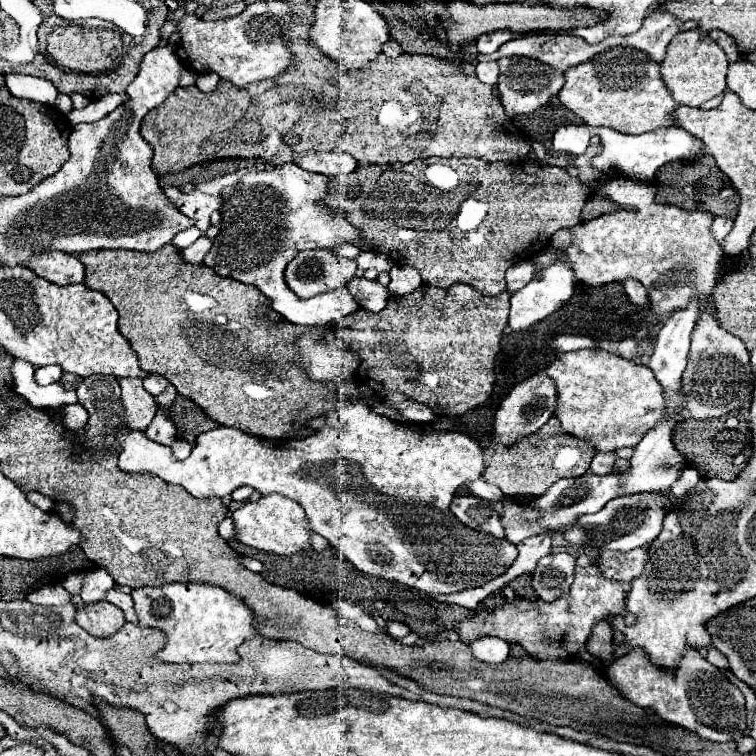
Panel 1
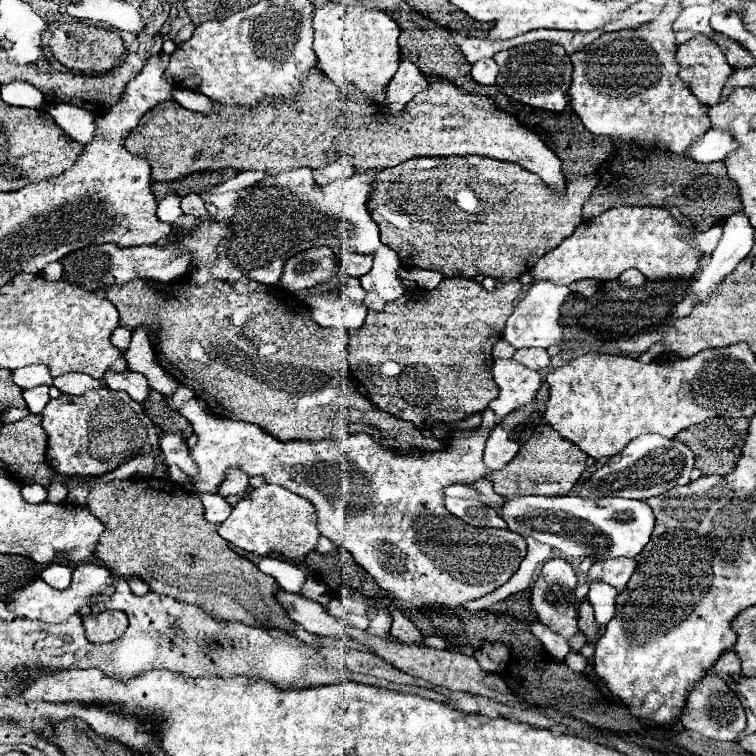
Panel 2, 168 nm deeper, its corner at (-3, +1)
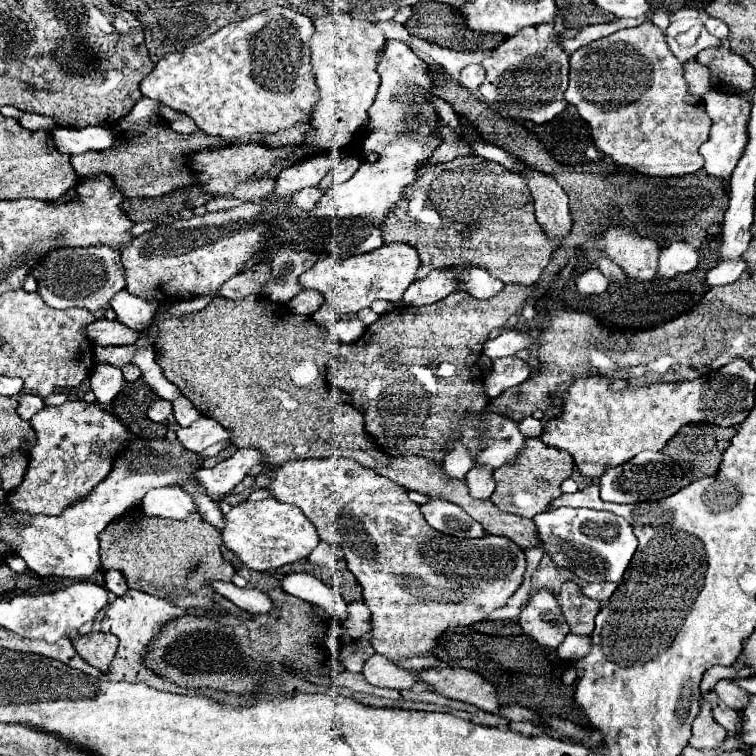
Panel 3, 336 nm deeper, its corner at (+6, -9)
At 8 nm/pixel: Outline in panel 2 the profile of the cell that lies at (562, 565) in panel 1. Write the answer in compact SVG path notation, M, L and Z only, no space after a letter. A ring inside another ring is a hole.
M548 560L538 576L538 580L534 582L532 588L532 596L530 596L530 604L538 616L538 620L550 628L552 632L564 636L566 640L572 638L578 632L578 614L576 614L576 574L572 570L572 566L566 560Z

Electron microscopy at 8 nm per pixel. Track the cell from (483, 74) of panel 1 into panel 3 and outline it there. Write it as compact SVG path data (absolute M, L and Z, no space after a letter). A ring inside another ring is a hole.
M471 64L471 66L465 66L463 72L461 72L461 84L467 88L467 90L477 90L485 80L485 68L481 64Z

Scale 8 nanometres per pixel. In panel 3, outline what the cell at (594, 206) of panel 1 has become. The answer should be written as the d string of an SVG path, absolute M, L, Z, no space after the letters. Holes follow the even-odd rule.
M429 68L429 78L433 80L431 94L443 98L457 114L465 116L481 132L483 140L501 146L509 154L535 166L535 170L547 172L557 180L569 196L573 218L565 246L579 248L589 234L597 236L611 224L635 228L641 236L657 240L661 248L675 240L687 240L695 248L701 248L707 236L719 234L719 224L723 222L723 212L729 204L727 180L709 176L705 170L673 178L649 178L629 166L615 164L609 156L603 156L603 152L595 148L587 124L579 120L581 116L571 106L547 124L533 124L499 116L489 104L455 82L443 68Z

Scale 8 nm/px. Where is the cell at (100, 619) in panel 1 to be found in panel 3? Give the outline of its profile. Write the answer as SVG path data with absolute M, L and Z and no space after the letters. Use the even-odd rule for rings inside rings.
M89 632L85 636L75 636L71 642L83 660L99 670L107 670L109 662L115 656L119 640L117 636L107 632Z

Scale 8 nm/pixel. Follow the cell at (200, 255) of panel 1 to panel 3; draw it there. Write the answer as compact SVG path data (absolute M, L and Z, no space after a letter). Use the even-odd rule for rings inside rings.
M107 246L91 248L63 248L55 250L43 258L33 276L39 282L37 294L51 308L87 308L89 312L99 312L109 306L111 296L125 288L125 268L121 264L121 252Z

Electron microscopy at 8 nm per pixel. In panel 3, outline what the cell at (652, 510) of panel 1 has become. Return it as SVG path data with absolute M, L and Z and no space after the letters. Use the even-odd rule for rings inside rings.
M551 508L533 518L537 536L543 550L551 556L557 568L571 570L587 582L621 582L639 540L633 526L611 512L599 512L589 508Z

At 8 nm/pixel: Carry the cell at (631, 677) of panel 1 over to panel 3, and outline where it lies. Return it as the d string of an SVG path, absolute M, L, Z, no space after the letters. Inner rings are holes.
M703 702L697 718L693 720L693 736L689 740L689 746L701 750L715 750L725 742L725 738L727 738L727 730L715 722L711 704Z

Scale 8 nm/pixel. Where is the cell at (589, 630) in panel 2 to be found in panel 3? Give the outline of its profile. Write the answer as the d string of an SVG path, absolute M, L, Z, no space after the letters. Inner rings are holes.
M565 582L559 592L559 606L573 634L591 634L593 620L599 612L599 604L583 596L581 588L575 582Z

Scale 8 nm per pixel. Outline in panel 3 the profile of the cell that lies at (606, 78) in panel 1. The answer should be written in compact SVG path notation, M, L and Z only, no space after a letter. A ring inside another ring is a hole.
M641 24L633 32L627 28L595 40L575 50L569 56L569 64L569 88L565 100L573 104L579 116L591 126L593 142L601 152L647 176L683 176L703 168L703 158L697 150L709 136L711 118L701 106L701 100L687 94L683 66L671 54L665 34L655 24Z

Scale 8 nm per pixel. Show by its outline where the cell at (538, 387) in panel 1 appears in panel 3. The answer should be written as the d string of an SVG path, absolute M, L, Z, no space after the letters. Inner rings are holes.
M483 464L473 466L473 468L467 472L465 480L467 480L467 486L469 486L471 496L475 496L475 498L487 500L487 498L493 494L493 490L495 490L493 470L489 470L489 468L483 466Z

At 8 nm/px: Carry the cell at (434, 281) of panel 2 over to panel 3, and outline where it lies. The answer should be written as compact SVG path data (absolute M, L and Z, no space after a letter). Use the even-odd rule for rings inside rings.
M401 242L385 244L377 250L359 256L349 256L349 258L325 256L317 260L313 268L303 272L303 276L299 276L299 284L303 288L319 290L325 296L325 308L331 310L335 316L343 316L371 306L371 302L377 298L399 304L403 292L409 288L411 282L415 282L417 266L419 266L419 256L415 248Z

